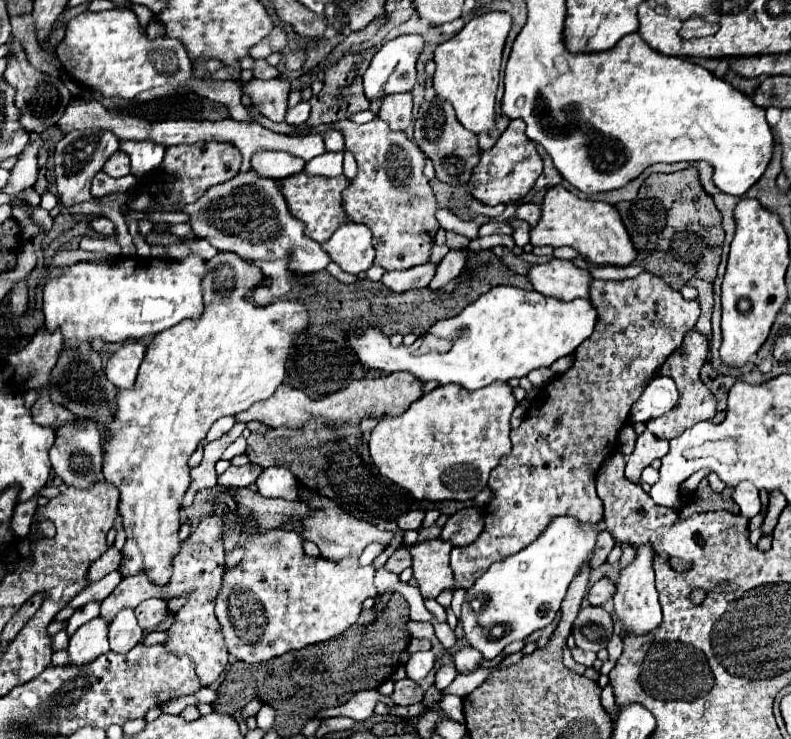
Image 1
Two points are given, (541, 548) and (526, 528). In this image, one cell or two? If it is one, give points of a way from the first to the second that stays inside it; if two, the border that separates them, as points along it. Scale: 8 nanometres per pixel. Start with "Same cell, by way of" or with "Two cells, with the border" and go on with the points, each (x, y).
Two cells, with the border (500, 559), (505, 559), (507, 556), (521, 551), (527, 544), (532, 543), (532, 541), (535, 541), (540, 536), (543, 528), (552, 519), (566, 515)

